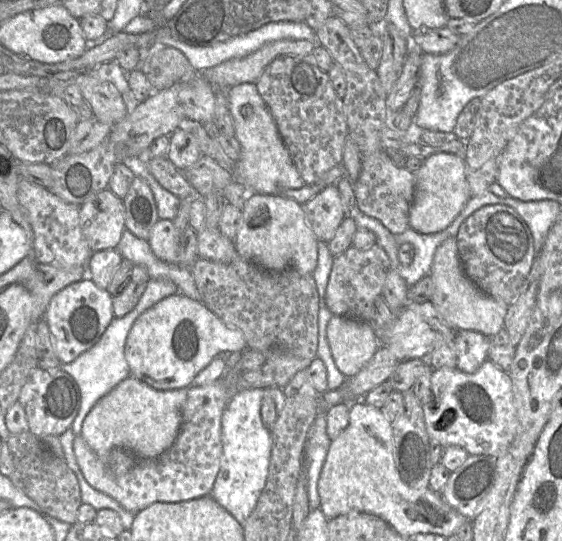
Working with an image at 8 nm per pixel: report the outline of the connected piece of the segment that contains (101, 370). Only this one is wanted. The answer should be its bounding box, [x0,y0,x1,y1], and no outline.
[59,279,178,436]

